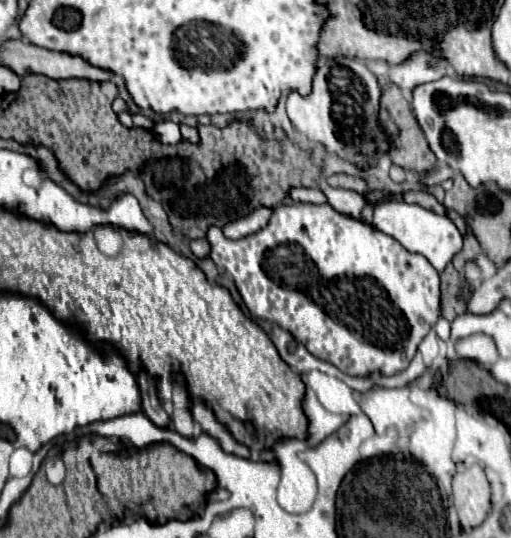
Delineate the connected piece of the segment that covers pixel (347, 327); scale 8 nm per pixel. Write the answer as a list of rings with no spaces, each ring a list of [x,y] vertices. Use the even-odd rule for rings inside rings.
[[[281,204],[273,210],[269,224],[265,228],[261,228],[259,232],[245,236],[241,240],[229,240],[223,236],[223,232],[217,226],[211,226],[207,230],[207,242],[211,246],[211,260],[217,264],[219,270],[225,270],[233,276],[235,286],[245,302],[245,306],[249,308],[249,312],[257,318],[265,318],[269,322],[279,324],[281,328],[289,330],[313,356],[331,362],[333,366],[337,366],[341,372],[349,374],[349,376],[369,376],[373,372],[381,372],[385,376],[397,374],[401,370],[405,370],[405,366],[413,360],[419,342],[427,336],[427,332],[431,330],[431,326],[437,322],[439,318],[439,302],[441,302],[441,288],[439,288],[439,274],[437,270],[433,270],[433,266],[429,266],[429,260],[421,254],[411,254],[409,250],[405,250],[395,238],[389,238],[389,234],[381,234],[377,228],[373,228],[371,224],[365,224],[363,220],[355,220],[351,216],[339,214],[337,210],[333,210],[331,204]],[[303,254],[315,264],[315,268],[303,268]]]

